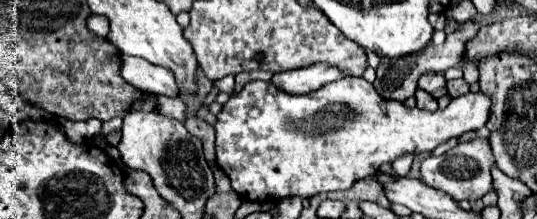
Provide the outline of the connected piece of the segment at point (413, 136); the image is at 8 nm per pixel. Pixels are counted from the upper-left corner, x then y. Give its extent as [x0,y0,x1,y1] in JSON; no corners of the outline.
[216,78,490,202]

